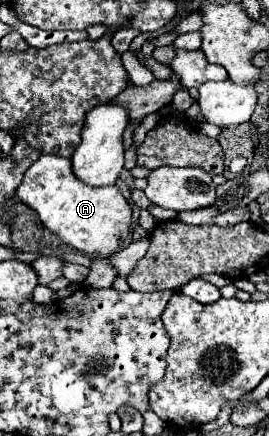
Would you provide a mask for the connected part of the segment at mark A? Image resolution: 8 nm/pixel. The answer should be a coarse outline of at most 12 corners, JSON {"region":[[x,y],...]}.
{"region":[[41,154],[17,196],[85,254],[111,256],[131,232],[115,184],[77,180]]}

